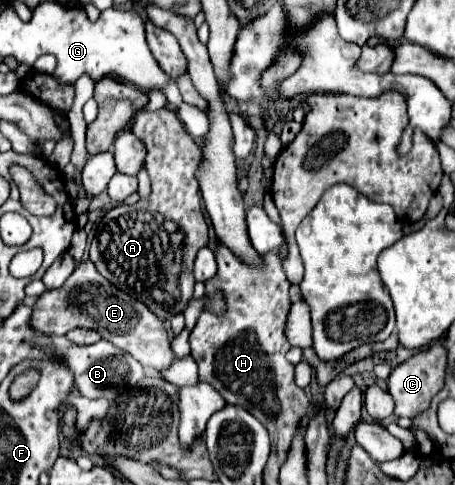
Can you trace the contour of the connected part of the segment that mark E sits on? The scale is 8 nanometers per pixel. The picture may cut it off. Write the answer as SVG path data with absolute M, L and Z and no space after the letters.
M81 261L63 287L47 289L37 297L31 313L31 327L43 335L67 335L77 327L99 331L105 341L113 343L121 351L129 351L129 355L135 357L143 367L157 371L167 369L175 359L161 319L153 315L141 301L113 289L113 285L99 275L91 261Z

